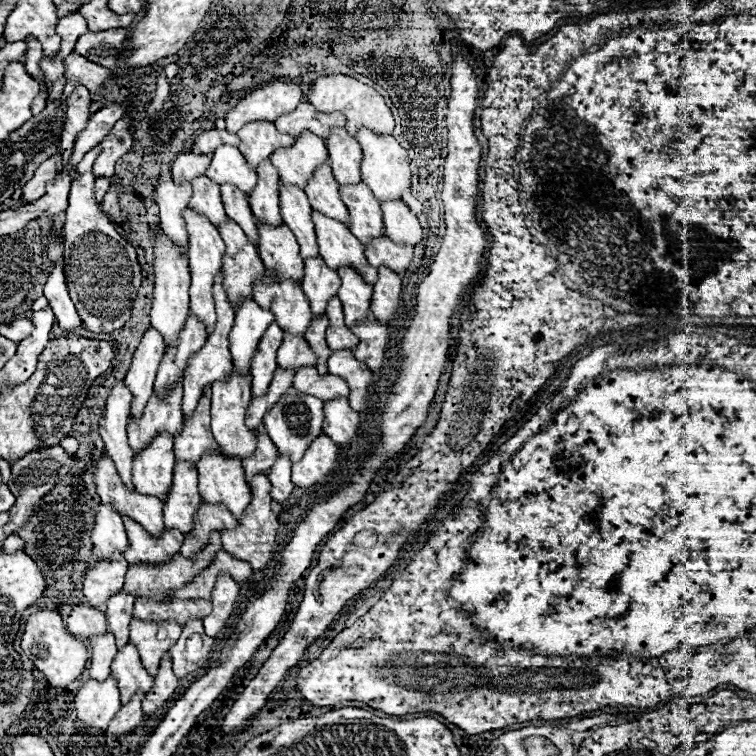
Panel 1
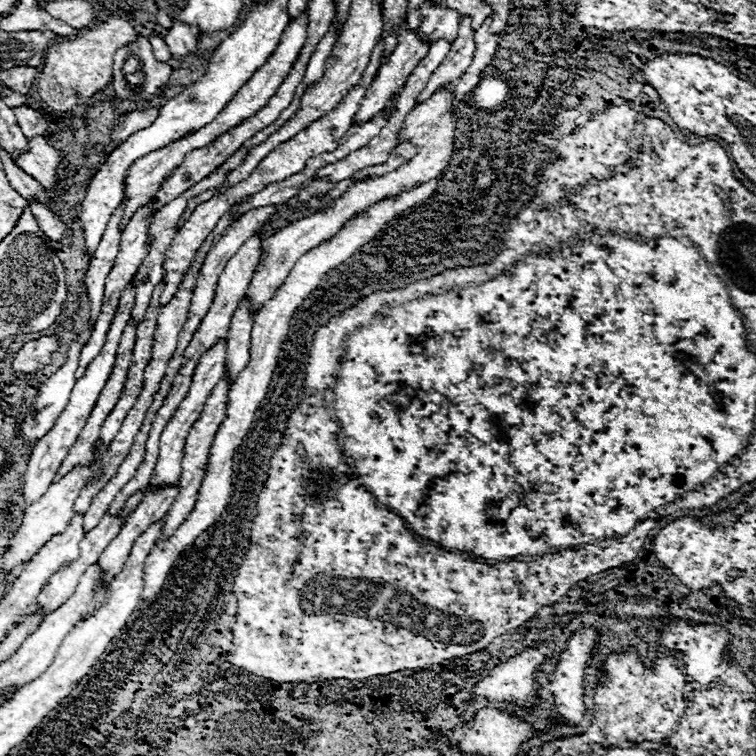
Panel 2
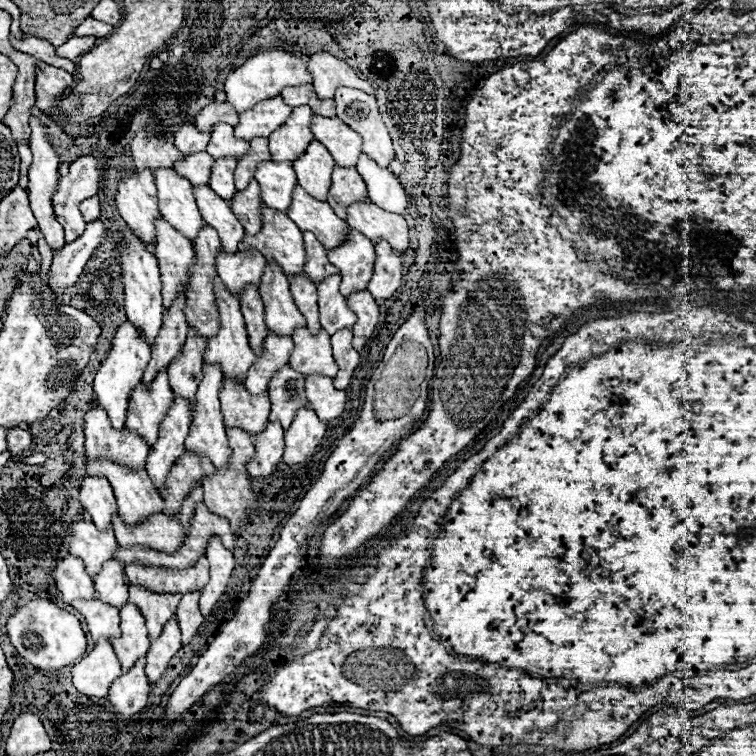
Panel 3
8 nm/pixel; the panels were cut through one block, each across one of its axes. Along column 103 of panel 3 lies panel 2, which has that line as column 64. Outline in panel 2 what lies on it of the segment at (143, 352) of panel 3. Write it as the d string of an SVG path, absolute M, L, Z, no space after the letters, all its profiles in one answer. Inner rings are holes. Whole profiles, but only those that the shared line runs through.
M84 330L82 334L78 334L78 338L72 342L70 350L68 350L68 360L64 362L64 366L46 380L46 384L40 386L38 396L36 396L36 412L26 418L22 422L22 434L28 440L38 440L40 436L46 436L46 432L50 432L50 428L54 426L56 418L62 414L70 392L76 384L76 368L78 368L78 356L82 346L86 344L88 336L92 330Z

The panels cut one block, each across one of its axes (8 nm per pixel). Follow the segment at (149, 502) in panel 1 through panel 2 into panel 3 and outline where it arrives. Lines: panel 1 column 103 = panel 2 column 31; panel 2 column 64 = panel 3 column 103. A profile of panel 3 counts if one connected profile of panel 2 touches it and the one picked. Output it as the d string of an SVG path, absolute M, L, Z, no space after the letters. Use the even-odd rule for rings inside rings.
M92 402L90 410L84 414L84 436L86 454L92 458L110 458L118 464L130 468L144 468L148 456L148 444L142 436L134 432L116 430L108 420L108 414Z

